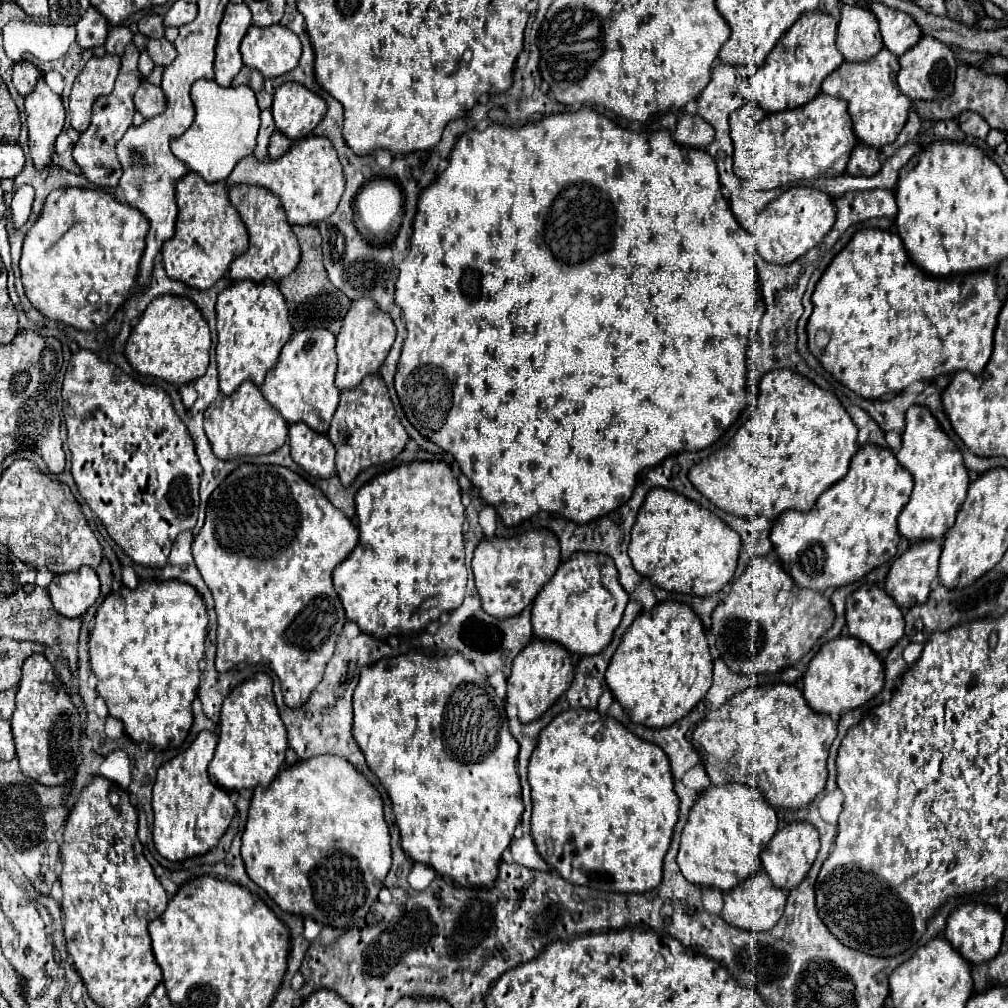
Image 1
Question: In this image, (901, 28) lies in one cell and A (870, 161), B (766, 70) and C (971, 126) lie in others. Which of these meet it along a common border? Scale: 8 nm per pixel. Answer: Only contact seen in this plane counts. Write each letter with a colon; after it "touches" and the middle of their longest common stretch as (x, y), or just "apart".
A: apart
B: apart
C: apart

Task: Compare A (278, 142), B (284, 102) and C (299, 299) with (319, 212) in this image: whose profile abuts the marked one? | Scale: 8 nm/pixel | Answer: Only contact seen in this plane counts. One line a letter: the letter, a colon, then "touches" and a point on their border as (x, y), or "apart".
A: touches (282, 154)
B: touches (302, 138)
C: touches (304, 224)

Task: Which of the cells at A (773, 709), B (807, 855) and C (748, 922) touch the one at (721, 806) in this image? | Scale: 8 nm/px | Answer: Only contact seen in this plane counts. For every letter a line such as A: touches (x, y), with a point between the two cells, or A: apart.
A: touches (751, 788)
B: touches (765, 849)
C: touches (741, 881)

